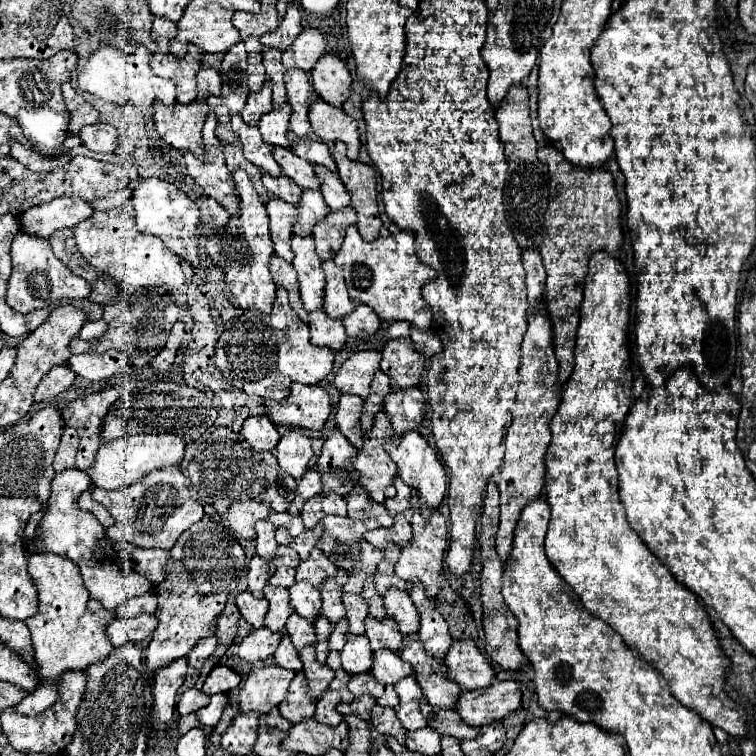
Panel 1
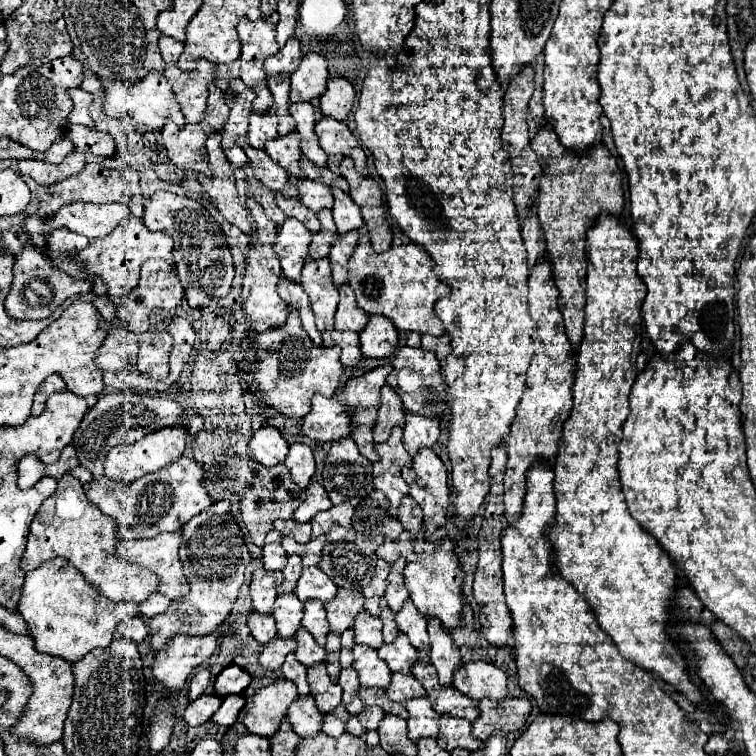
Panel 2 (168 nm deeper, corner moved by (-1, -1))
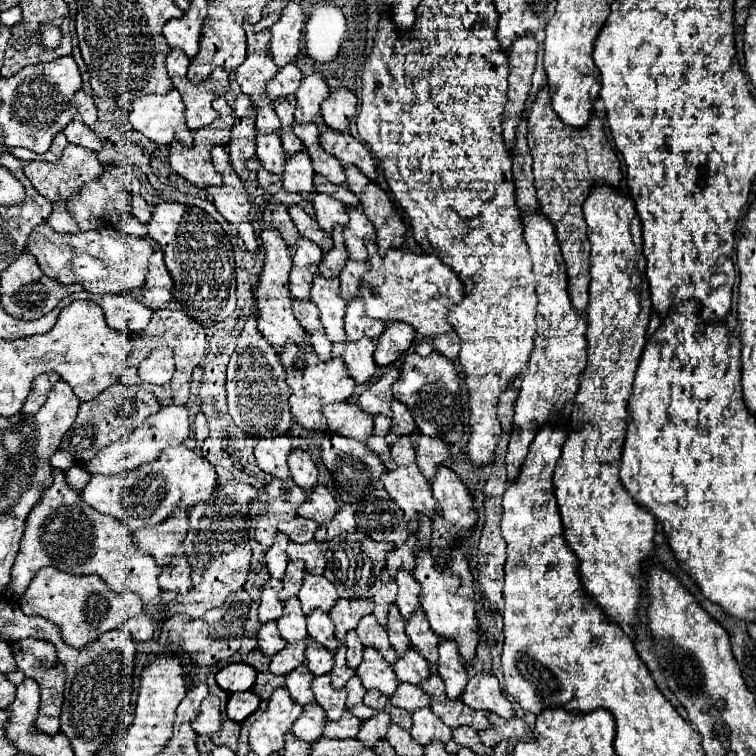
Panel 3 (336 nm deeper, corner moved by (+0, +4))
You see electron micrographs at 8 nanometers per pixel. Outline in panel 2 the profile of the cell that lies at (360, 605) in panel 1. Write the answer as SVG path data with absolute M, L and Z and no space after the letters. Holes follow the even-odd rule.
M362 610L354 620L354 634L356 634L354 638L358 644L378 648L382 646L382 620Z

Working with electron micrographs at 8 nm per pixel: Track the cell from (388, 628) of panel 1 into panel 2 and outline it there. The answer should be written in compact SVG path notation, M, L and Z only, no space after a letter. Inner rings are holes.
M400 632L392 644L382 644L378 648L378 656L388 664L388 668L392 672L410 674L412 664L418 660L418 650L414 650L414 646L410 646L410 640L406 638L406 634Z

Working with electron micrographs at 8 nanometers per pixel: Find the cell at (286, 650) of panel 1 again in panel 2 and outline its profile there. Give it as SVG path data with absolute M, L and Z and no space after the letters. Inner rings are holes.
M294 654L286 656L286 662L282 666L282 676L286 680L292 680L298 686L298 692L302 696L310 694L310 686L308 686L308 680L306 680L306 666L302 666L302 662L298 662L294 658Z

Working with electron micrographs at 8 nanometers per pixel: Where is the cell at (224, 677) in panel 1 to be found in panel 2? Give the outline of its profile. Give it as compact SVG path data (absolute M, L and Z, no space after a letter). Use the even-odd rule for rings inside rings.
M230 664L228 668L224 668L214 682L214 694L216 696L228 696L228 694L240 694L246 690L246 686L250 684L250 674L246 670L242 670L236 664Z

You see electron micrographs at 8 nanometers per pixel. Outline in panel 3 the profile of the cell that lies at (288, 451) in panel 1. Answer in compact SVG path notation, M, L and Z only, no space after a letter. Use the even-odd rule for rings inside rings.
M295 449L289 455L289 469L291 469L293 481L303 491L309 491L309 489L313 489L317 485L317 465L309 457L309 453L305 453L301 449Z

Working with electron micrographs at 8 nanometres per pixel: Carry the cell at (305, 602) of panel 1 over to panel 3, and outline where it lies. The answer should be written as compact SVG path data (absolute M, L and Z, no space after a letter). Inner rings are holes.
M315 609L309 617L307 617L307 633L311 639L319 641L325 649L329 649L331 653L335 653L339 649L339 641L333 633L333 621L327 613L323 613L321 609Z

